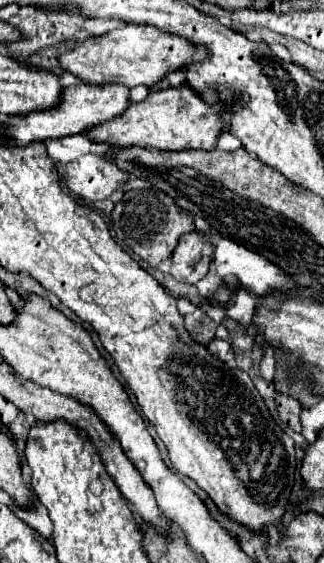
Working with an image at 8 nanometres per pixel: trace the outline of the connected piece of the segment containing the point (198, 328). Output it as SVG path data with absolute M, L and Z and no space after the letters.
M197 308L193 314L185 316L185 326L187 326L187 332L191 334L191 338L195 342L199 342L201 346L207 346L215 338L217 322L213 322L201 308Z

